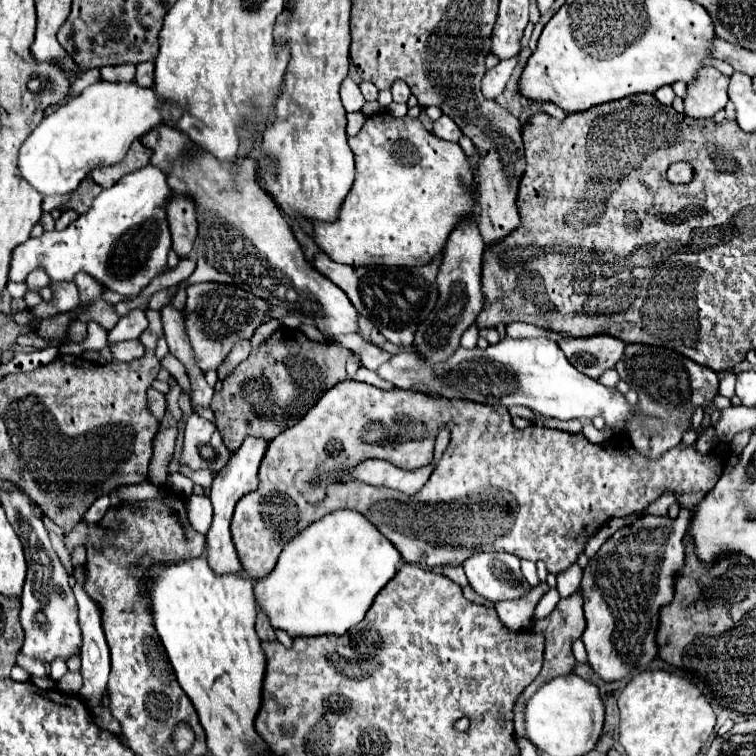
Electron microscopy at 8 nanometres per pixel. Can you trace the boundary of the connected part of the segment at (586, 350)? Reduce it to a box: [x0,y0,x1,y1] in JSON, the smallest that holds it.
[562,335,624,379]

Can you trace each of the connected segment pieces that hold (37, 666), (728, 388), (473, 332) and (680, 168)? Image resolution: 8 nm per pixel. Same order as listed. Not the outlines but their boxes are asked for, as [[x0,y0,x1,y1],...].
[[16,653,45,677],[718,373,736,397],[460,325,478,349],[668,163,692,183]]

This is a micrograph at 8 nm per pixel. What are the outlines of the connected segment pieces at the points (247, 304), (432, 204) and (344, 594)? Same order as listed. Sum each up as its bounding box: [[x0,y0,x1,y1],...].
[[186,281,270,371],[312,111,466,267],[254,509,402,637]]

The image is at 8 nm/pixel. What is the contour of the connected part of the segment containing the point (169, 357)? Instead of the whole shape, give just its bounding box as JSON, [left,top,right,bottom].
[160,353,192,399]

